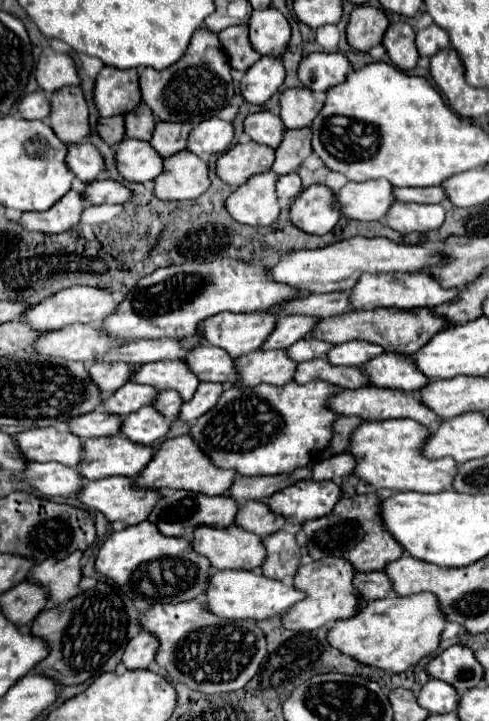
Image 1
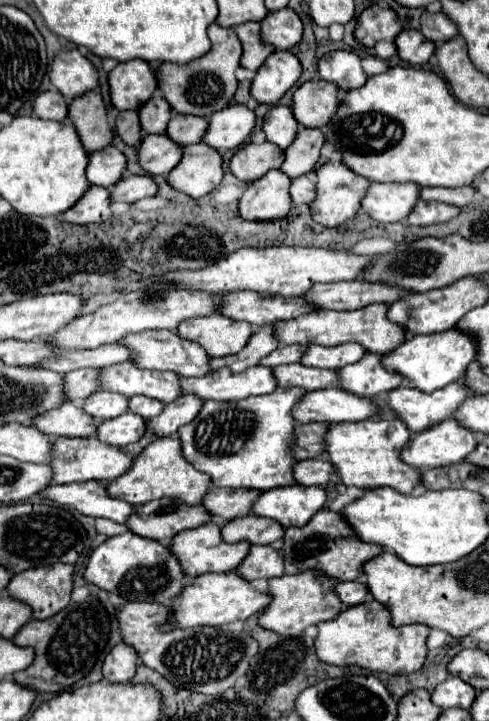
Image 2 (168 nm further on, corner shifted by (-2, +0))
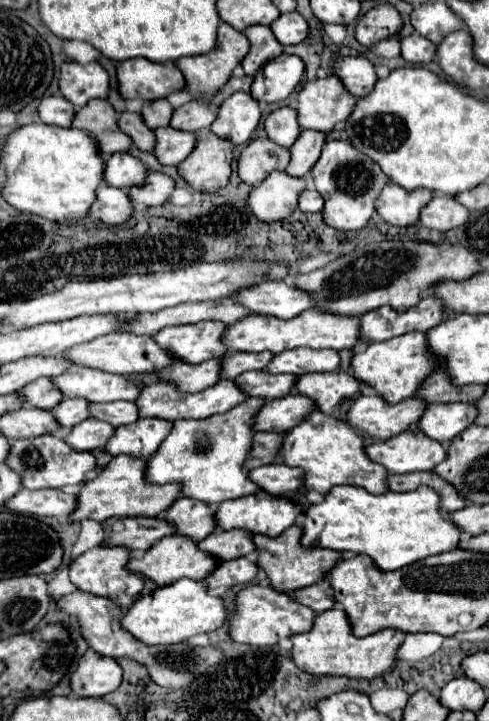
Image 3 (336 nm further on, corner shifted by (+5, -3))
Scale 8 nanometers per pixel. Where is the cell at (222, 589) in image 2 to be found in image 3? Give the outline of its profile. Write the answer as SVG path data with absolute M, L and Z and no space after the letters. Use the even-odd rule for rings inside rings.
M180 579L172 585L156 587L154 591L140 595L122 617L120 627L144 645L174 645L192 635L216 631L224 619L226 611L220 597L208 595L202 581Z

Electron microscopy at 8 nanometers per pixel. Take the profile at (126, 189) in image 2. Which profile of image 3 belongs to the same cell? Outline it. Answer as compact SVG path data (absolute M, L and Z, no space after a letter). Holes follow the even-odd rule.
M150 173L148 183L144 183L144 187L128 189L128 195L132 195L134 203L156 207L156 205L164 205L174 193L174 189L176 189L176 181L172 177L164 173Z

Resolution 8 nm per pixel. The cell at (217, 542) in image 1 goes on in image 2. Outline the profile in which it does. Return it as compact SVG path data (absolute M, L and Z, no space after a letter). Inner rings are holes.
M215 522L179 532L179 536L175 536L169 546L175 552L175 556L179 556L179 562L183 564L183 572L187 572L189 576L199 576L199 574L205 574L205 572L229 572L229 570L215 570L215 568L233 568L233 570L237 570L239 564L249 554L249 548L251 548L249 542L227 544L221 538L221 528Z

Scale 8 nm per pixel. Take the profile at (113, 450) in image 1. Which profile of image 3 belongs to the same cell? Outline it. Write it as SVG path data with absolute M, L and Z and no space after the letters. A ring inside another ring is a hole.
M52 435L12 441L4 463L22 477L21 489L30 489L30 491L48 488L60 489L64 493L74 495L78 495L86 477L90 477L92 471L96 469L96 461L94 461L92 453L72 451L72 447L68 447L62 439L56 439Z

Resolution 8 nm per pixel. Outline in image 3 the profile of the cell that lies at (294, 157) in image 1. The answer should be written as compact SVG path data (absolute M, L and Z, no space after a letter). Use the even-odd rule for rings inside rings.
M302 131L298 141L290 147L292 159L290 159L290 165L286 167L286 173L294 175L294 177L306 175L318 161L324 141L326 141L326 133Z

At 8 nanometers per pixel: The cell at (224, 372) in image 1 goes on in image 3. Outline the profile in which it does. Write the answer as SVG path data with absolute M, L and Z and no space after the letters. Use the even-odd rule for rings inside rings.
M108 333L100 335L88 343L80 343L64 353L64 357L70 363L108 371L108 373L120 373L120 375L132 375L132 373L148 373L148 371L158 371L160 367L166 367L174 359L160 347L156 347L152 337L146 335L132 335L132 333Z

